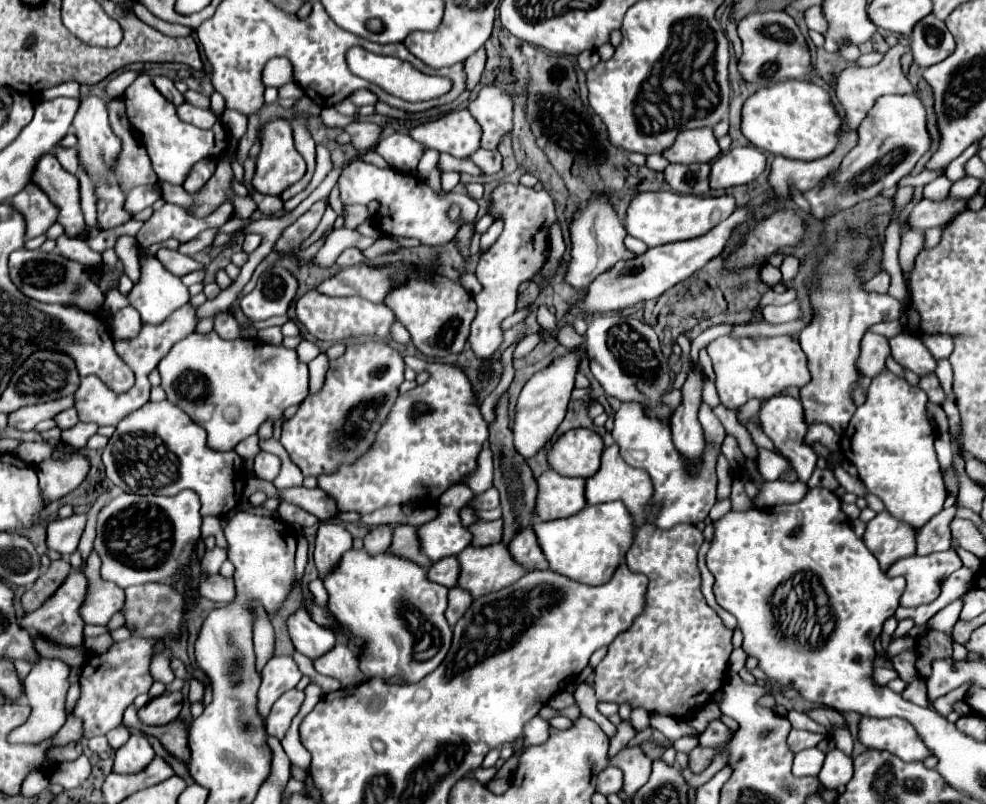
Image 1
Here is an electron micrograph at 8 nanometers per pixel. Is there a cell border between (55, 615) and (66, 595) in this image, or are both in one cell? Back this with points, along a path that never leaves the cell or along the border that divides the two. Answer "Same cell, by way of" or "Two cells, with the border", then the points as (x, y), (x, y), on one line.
Same cell, by way of (60, 605)

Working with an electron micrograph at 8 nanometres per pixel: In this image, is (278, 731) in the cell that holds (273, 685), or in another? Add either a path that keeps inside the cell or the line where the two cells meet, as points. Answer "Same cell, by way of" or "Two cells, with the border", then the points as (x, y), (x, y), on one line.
Two cells, with the border (265, 723), (268, 720), (274, 703), (276, 703), (276, 701), (284, 693), (286, 693), (286, 691), (290, 691), (290, 689), (297, 688)

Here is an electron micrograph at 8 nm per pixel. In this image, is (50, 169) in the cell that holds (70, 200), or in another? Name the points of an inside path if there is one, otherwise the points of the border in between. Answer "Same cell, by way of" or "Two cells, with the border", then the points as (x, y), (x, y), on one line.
Same cell, by way of (63, 185)

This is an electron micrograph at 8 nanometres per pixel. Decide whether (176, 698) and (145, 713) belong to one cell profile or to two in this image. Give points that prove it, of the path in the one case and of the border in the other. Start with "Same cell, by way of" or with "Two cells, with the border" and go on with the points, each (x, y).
Same cell, by way of (160, 703)

